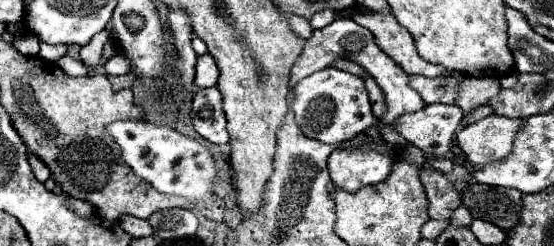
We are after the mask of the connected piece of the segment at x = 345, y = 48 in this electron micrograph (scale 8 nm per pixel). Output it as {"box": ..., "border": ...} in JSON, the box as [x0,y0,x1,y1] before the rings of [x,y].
{"box":[290,18,424,124],"border":[[[336,18],[326,28],[312,32],[312,36],[306,40],[306,46],[304,46],[302,54],[298,56],[296,64],[292,66],[292,72],[290,72],[290,88],[294,88],[300,82],[300,78],[306,78],[312,72],[318,72],[322,68],[332,66],[332,62],[336,58],[346,58],[346,60],[358,62],[378,82],[378,86],[386,94],[386,104],[388,104],[388,112],[382,118],[384,122],[390,122],[392,124],[400,114],[414,112],[414,110],[418,110],[418,108],[424,106],[424,100],[420,98],[420,94],[416,90],[412,90],[412,86],[410,86],[408,74],[382,48],[376,46],[372,32],[366,30],[366,28],[362,28],[360,24],[356,24],[352,18]]]}

